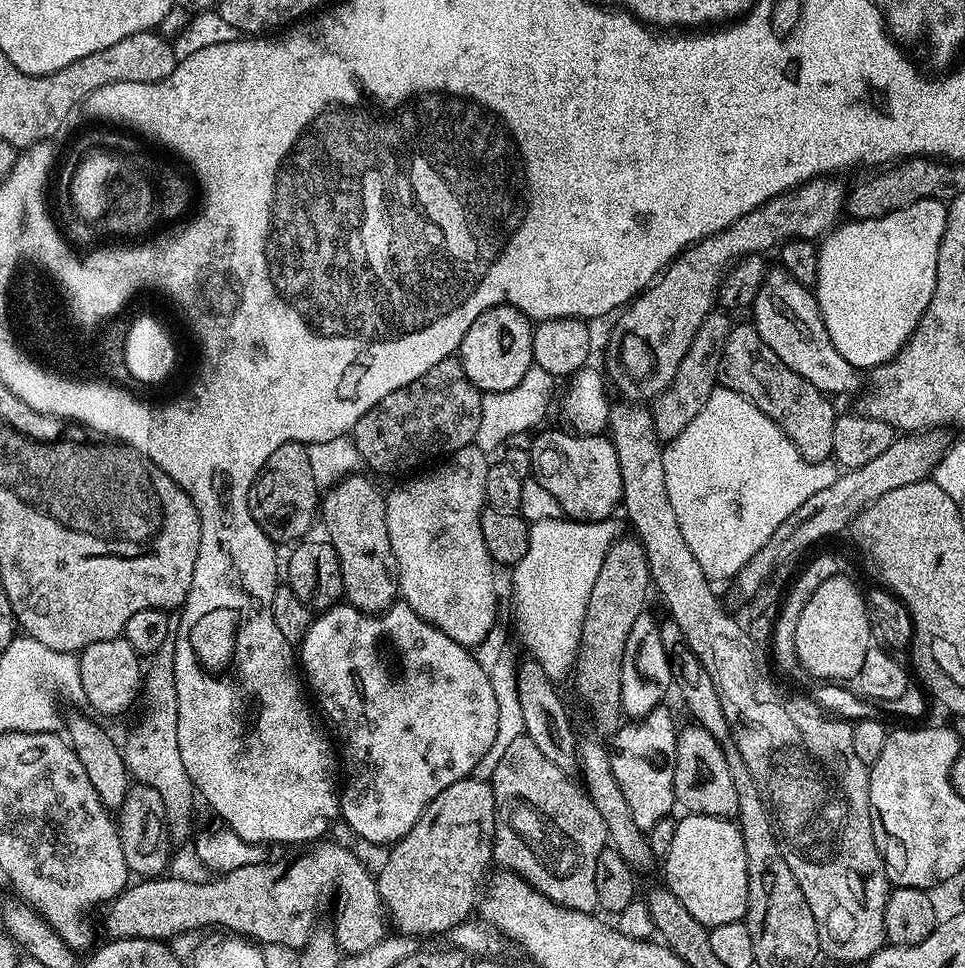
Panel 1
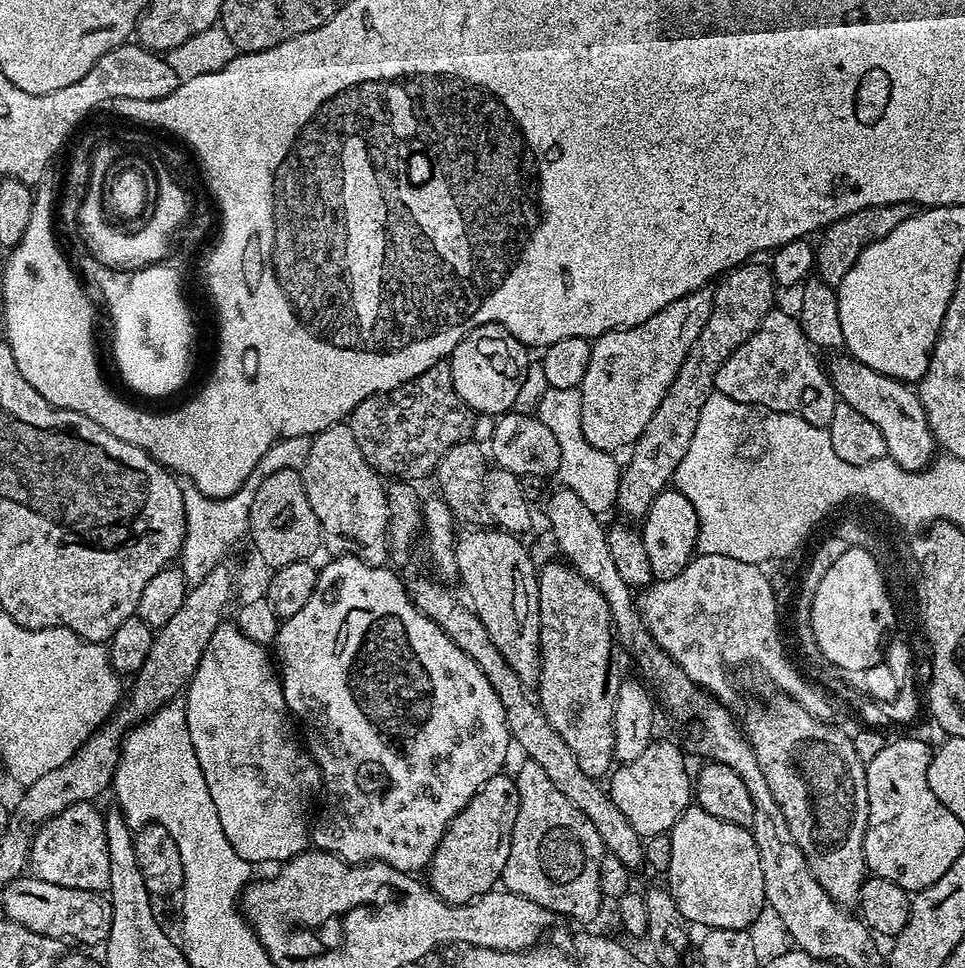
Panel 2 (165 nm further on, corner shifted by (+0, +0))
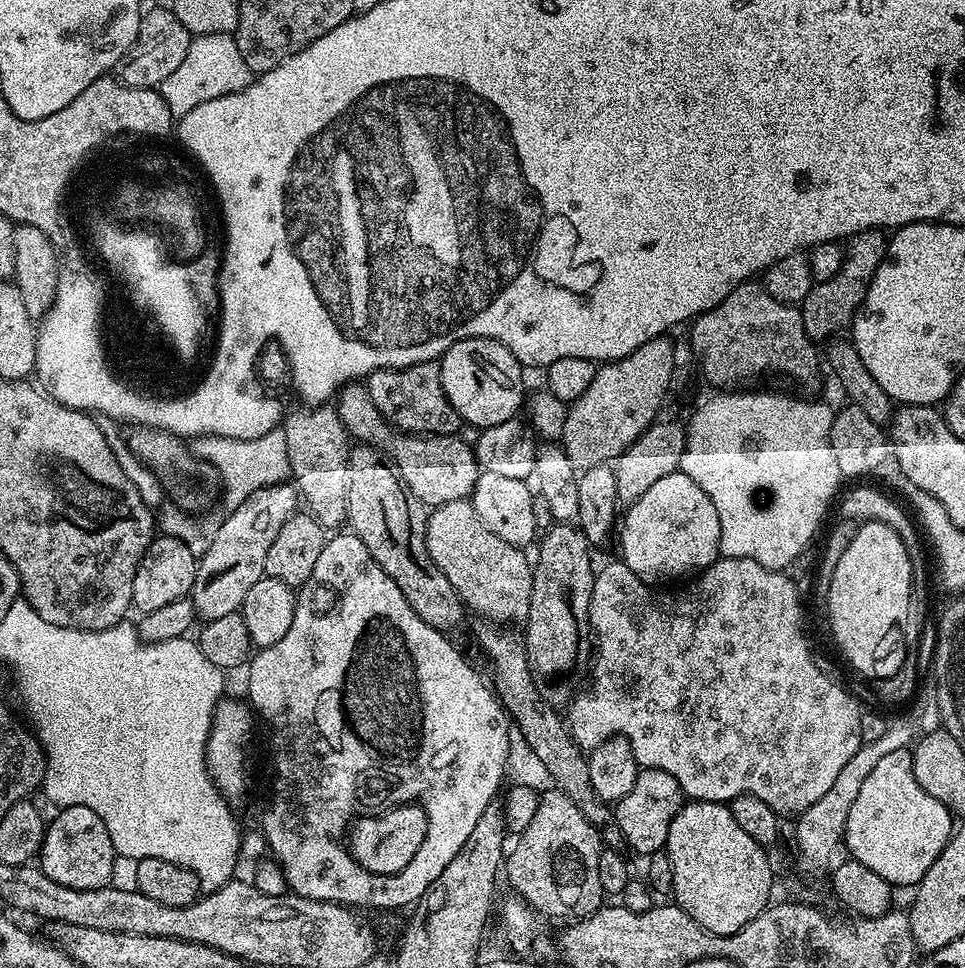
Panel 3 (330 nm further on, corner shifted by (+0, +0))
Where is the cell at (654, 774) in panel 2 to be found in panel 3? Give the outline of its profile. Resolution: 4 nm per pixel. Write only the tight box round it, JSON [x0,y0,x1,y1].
[614,768,686,858]

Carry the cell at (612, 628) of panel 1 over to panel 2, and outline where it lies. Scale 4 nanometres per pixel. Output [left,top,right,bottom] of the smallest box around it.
[615,262,778,521]

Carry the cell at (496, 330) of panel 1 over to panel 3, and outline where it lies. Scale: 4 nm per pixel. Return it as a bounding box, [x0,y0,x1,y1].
[438,336,525,430]

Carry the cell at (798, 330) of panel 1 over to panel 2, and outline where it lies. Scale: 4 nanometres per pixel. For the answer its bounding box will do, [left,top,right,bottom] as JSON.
[826,355,938,472]

